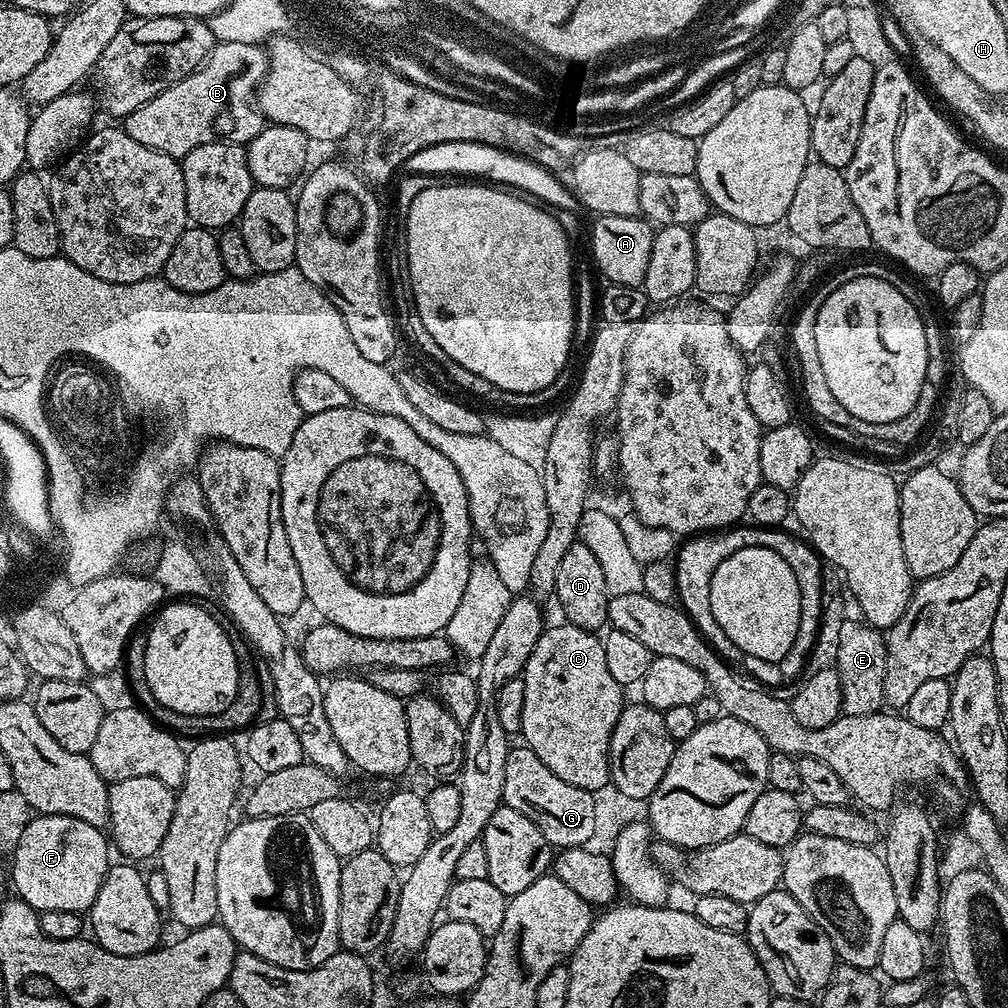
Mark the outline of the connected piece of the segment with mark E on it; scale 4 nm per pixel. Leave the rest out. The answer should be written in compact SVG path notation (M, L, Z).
M845 619L838 633L836 673L842 682L842 713L845 716L874 714L885 707L886 654L888 645L881 629L872 627L863 619Z

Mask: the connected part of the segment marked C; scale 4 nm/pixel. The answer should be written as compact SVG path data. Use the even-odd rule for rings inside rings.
M559 623L553 628L545 627L524 667L519 735L524 736L526 747L538 754L562 782L596 794L599 788L607 789L612 779L608 751L618 714L622 714L626 703L625 689L614 682L606 667L603 639L595 631Z

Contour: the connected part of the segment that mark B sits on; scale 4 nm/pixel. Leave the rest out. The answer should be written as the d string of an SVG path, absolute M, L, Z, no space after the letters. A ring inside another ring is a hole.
M217 43L195 72L123 117L122 127L134 142L177 158L215 140L246 146L266 126L258 107L258 89L267 72L268 58L260 44Z

